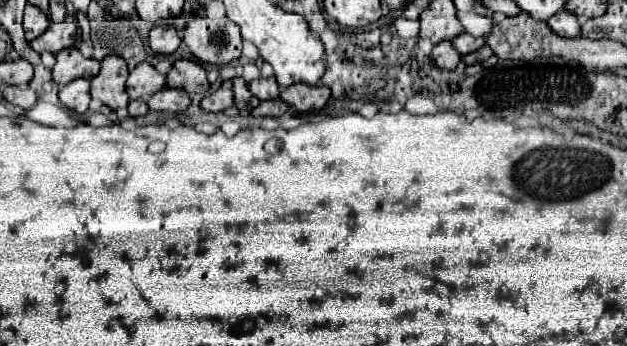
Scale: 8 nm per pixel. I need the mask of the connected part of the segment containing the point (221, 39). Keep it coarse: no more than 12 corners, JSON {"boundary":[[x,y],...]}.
{"boundary":[[195,17],[183,43],[201,63],[241,57],[227,17]]}

